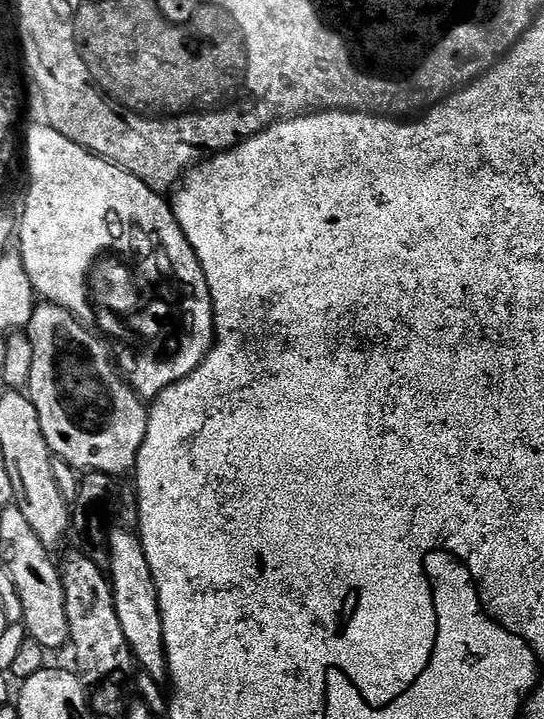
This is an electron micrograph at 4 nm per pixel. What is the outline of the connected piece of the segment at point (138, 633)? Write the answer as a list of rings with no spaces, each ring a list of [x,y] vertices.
[[[112,530],[108,536],[108,566],[106,565],[106,577],[111,585],[114,610],[117,611],[119,625],[128,643],[131,659],[140,663],[142,672],[150,678],[163,681],[168,675],[168,659],[164,654],[164,639],[162,638],[162,620],[160,607],[156,597],[156,587],[150,574],[150,566],[146,562],[144,547],[140,545],[139,535],[131,532]]]

